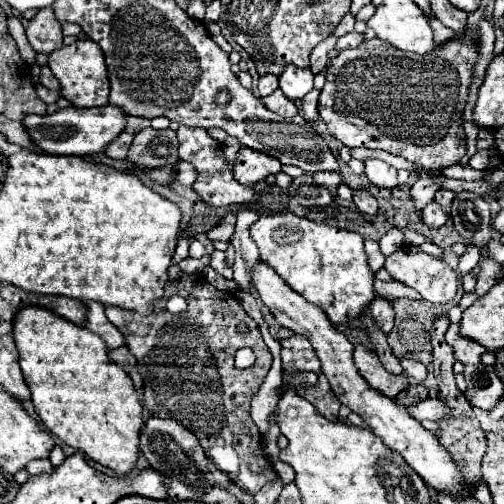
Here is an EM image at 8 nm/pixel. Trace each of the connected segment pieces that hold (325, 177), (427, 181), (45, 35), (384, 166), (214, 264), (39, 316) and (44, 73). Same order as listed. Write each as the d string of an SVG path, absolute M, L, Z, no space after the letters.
M321 172L321 174L315 174L313 176L317 184L325 186L329 190L331 196L337 196L337 188L341 186L341 176L339 174L333 174L333 172Z
M419 178L415 184L413 184L413 188L411 188L411 196L413 196L413 200L415 200L415 206L417 206L417 210L423 210L423 206L429 202L429 200L433 200L433 196L435 196L435 192L441 188L441 182L437 182L437 180L433 180L433 178Z
M51 8L39 10L35 18L29 20L27 26L27 38L29 44L43 54L49 54L57 48L63 46L63 34L61 34L61 24L57 22L55 14Z
M375 158L367 160L365 174L373 186L381 186L381 188L395 188L397 186L397 170L383 160L375 160Z
M213 250L209 256L211 256L209 266L211 266L215 272L219 272L223 278L231 278L231 276L233 276L233 270L225 264L225 252L221 252L221 250Z
M37 306L17 314L13 338L35 412L47 430L97 464L117 474L129 474L139 458L143 406L127 372L109 362L101 338Z
M41 66L41 84L49 90L55 90L59 92L59 84L57 84L57 78L53 76L53 72L49 70L49 66Z

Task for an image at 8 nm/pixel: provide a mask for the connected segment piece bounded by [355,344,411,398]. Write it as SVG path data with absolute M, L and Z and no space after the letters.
M355 346L355 366L361 372L361 376L365 378L365 382L385 394L387 398L395 398L401 390L407 390L411 386L411 380L405 374L391 374L383 368L383 364L379 362L377 354L373 350L367 350L365 346Z

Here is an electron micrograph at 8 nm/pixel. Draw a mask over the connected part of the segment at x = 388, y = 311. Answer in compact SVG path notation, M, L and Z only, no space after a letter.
M375 296L373 302L369 304L369 310L371 310L371 316L375 318L375 322L379 324L379 328L385 334L389 334L389 330L393 328L393 318L395 318L393 304L381 296Z

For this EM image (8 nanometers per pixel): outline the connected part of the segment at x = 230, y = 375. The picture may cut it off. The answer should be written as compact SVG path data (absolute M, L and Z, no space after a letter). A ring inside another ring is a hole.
M173 266L159 306L175 294L187 300L187 308L179 314L155 310L149 316L139 316L115 306L105 308L105 314L121 330L137 358L143 376L143 400L151 414L181 422L199 438L217 470L225 472L241 490L255 494L261 488L259 482L277 480L273 464L261 450L261 432L249 414L251 398L263 384L273 356L261 338L257 322L243 310L233 292L221 292L203 274L183 274L179 266ZM241 322L247 326L245 334L237 330ZM245 346L255 352L257 360L251 368L239 370L233 358Z

